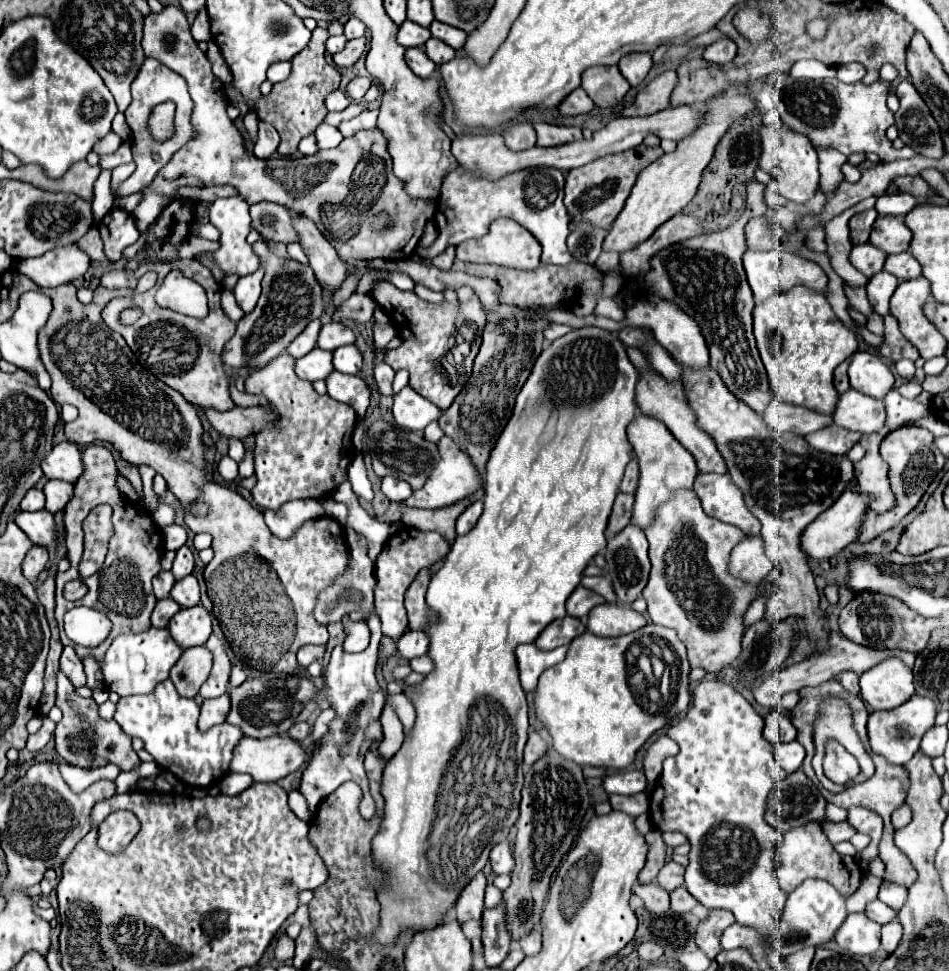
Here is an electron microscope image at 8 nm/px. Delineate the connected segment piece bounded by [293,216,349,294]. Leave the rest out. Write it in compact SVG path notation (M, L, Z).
M293 216L293 224L297 232L301 232L299 244L309 258L309 266L313 268L315 278L319 280L319 284L323 284L323 288L329 288L329 292L335 294L347 278L347 264L339 258L337 250L329 244L329 240L321 236L311 220Z

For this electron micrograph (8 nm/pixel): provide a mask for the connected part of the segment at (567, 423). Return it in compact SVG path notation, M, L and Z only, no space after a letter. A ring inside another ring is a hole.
M593 326L571 330L569 334L549 344L547 350L543 350L537 358L531 376L517 396L513 416L501 432L495 448L491 450L485 472L485 508L481 518L467 534L455 538L455 544L451 546L445 564L431 578L427 604L429 608L439 612L439 620L431 624L425 632L431 638L429 656L435 662L435 670L427 674L421 684L405 688L405 694L415 704L417 720L411 734L405 738L405 744L389 760L383 772L381 794L385 798L385 818L381 822L381 830L373 838L373 858L387 874L385 888L381 888L381 928L377 930L377 938L381 940L381 944L393 944L401 928L427 930L437 926L455 904L467 880L483 870L485 862L489 860L491 848L485 844L493 844L493 840L503 840L519 818L519 784L523 784L523 770L519 762L523 760L523 746L527 742L529 722L527 700L519 684L513 648L517 644L533 642L549 622L565 616L565 602L569 594L577 588L583 570L595 558L595 554L605 548L607 518L619 492L625 466L633 458L633 448L627 440L625 430L633 422L637 410L637 382L639 372L633 364L629 364L623 342L607 330ZM557 394L595 394L595 398L575 402L561 400ZM469 708L481 708L481 712L489 712L489 716L493 716L493 712L501 712L501 716L505 716L505 720L513 724L513 736L517 736L517 752L513 752L513 760L519 760L517 780L513 780L515 805L509 808L505 820L487 822L487 842L463 844L461 852L453 856L453 862L447 868L441 864L439 870L431 868L431 874L431 862L425 860L425 840L429 838L429 828L433 828L437 784L441 784L441 772L445 772L449 756L453 756L457 744L461 744L461 740L465 740L465 732L469 732ZM467 868L469 876L463 876ZM435 876L437 880L445 880L449 888L439 884ZM389 884L393 884L393 892L387 890Z

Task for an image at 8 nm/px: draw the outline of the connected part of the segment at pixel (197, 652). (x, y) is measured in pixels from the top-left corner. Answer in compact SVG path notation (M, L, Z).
M193 646L183 652L181 660L173 666L171 680L177 688L177 692L185 698L193 698L201 684L209 678L213 666L213 654L207 646Z

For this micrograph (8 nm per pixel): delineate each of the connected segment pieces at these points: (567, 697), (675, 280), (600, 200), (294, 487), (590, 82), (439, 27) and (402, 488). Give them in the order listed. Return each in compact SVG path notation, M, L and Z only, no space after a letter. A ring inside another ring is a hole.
M647 624L641 630L621 638L599 638L583 632L569 644L565 660L541 674L535 692L537 718L547 724L549 734L553 736L553 748L567 760L573 760L579 766L589 764L601 768L627 768L633 764L643 744L667 724L665 714L649 716L641 710L633 692L629 692L625 652L631 642L641 636L665 638L681 660L683 676L687 676L689 664L683 642L677 638L677 632L657 624Z
M739 220L733 228L705 232L661 250L649 260L651 270L647 276L651 284L661 284L659 292L663 298L675 302L697 320L711 352L711 366L721 374L729 390L757 414L763 414L775 394L753 338L753 294L741 264L741 256L747 248L743 226L745 220Z
M641 144L641 148L633 148L617 156L605 156L601 160L595 160L593 164L569 170L565 178L565 206L571 216L571 222L573 224L589 222L595 228L609 230L617 212L621 212L639 172L647 168L651 162L655 162L661 154L663 154L661 148L647 148Z
M287 354L277 356L267 366L253 370L245 378L245 392L261 394L267 398L267 410L273 414L271 426L263 428L255 434L255 476L257 484L251 488L251 496L257 506L261 508L279 508L287 500L325 500L329 498L345 480L347 480L347 466L353 460L353 430L357 424L357 414L349 404L335 402L331 396L321 396L313 390L311 382L297 378L293 372L293 358Z
M591 66L583 72L583 90L599 108L613 108L631 88L617 66Z
M435 20L429 30L431 30L431 34L433 34L435 38L443 40L445 44L449 44L449 46L455 48L455 50L461 50L461 44L465 44L465 38L467 38L467 34L461 32L459 28L453 28L453 26L443 24L443 22L439 22L439 20Z
M385 476L383 484L381 484L381 492L391 500L391 502L405 502L411 496L411 488L409 484L405 484L403 480L397 480L393 476Z

